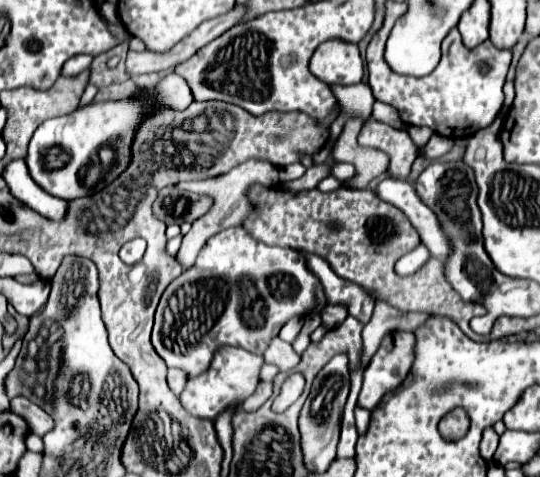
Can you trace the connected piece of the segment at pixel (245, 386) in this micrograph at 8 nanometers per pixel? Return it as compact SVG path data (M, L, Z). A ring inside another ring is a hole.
M221 347L213 357L211 367L199 377L187 381L185 391L179 397L181 405L195 417L215 419L223 409L227 409L233 403L243 403L257 389L261 365L263 365L263 357L255 353L249 353L239 347Z

